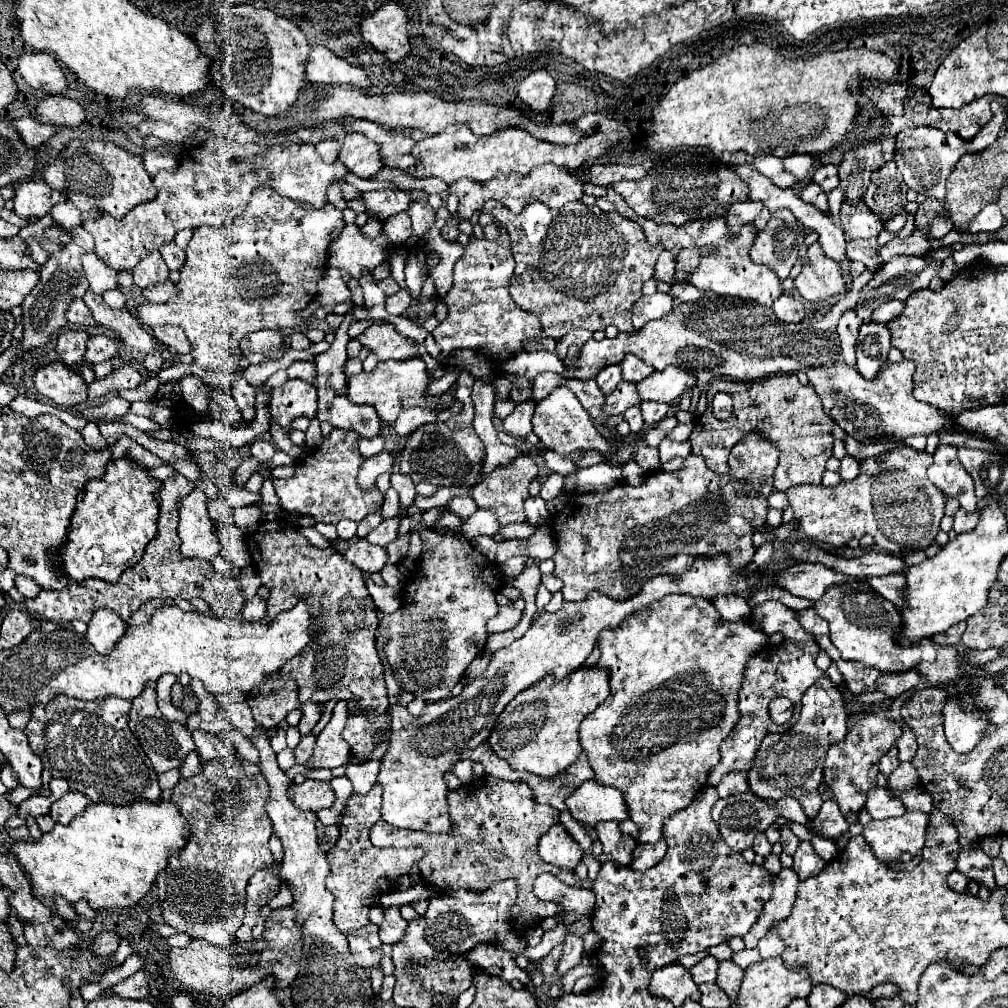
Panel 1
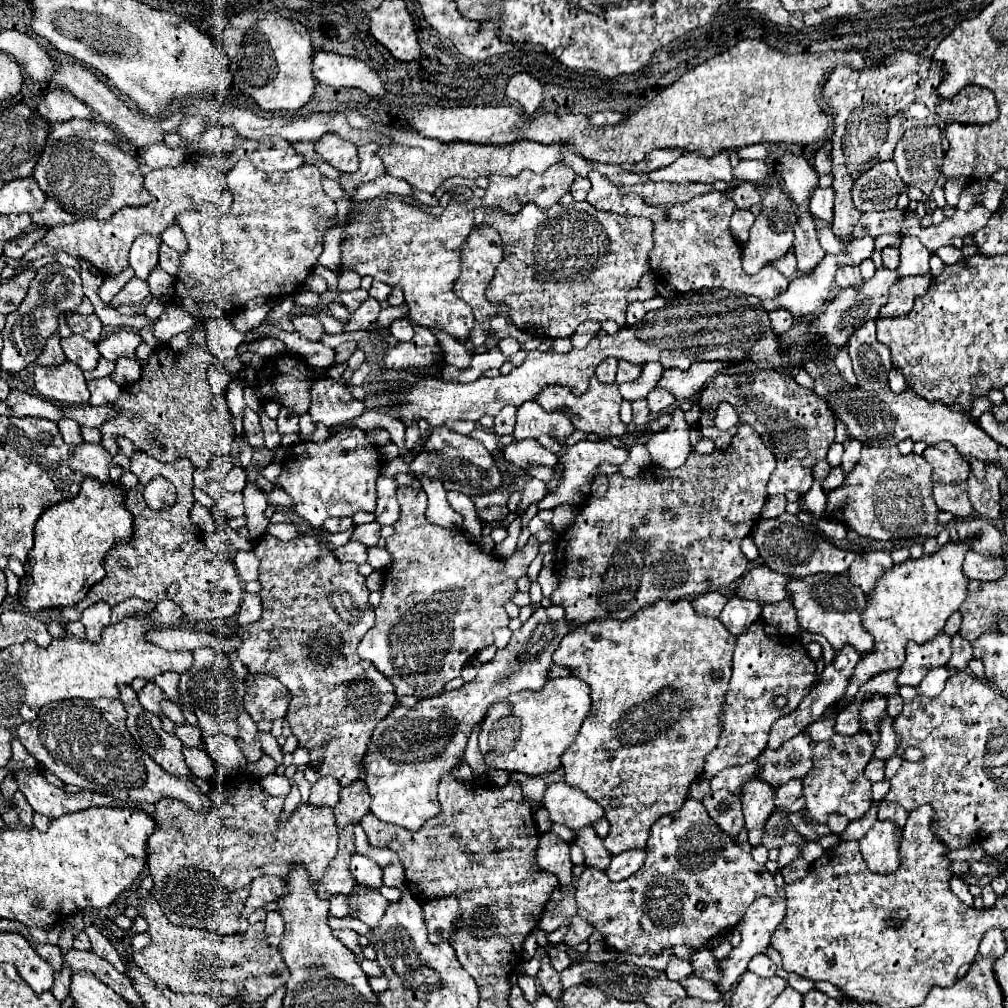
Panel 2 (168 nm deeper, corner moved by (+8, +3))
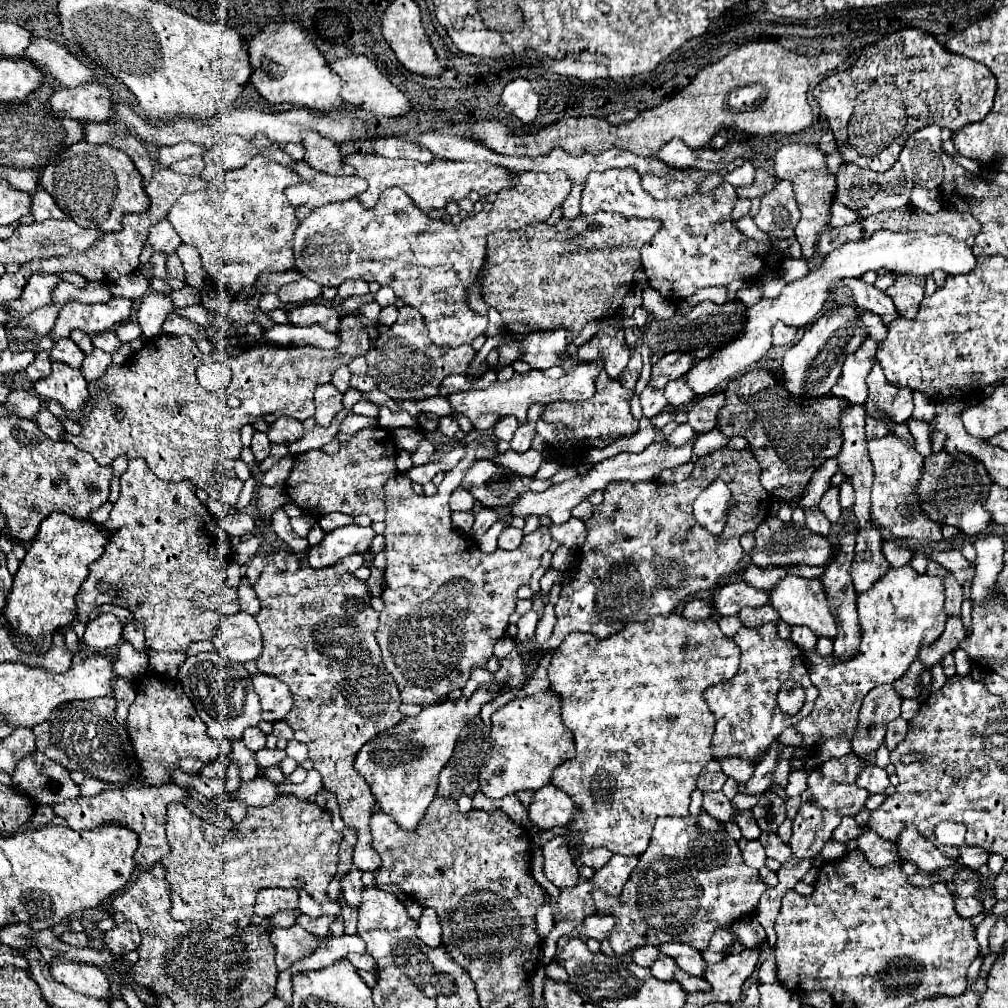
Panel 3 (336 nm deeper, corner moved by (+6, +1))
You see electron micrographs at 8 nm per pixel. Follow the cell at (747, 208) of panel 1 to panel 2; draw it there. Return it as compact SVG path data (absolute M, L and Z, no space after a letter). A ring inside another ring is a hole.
M739 184L735 188L727 190L727 196L731 196L737 204L737 208L751 208L753 204L761 204L761 196L757 192L757 184Z

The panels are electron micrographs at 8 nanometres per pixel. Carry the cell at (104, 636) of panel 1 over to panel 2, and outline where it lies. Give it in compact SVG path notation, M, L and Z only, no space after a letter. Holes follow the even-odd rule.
M103 602L93 604L91 608L87 608L87 612L83 612L81 622L85 626L85 634L89 642L99 642L101 640L101 632L111 624L111 608Z

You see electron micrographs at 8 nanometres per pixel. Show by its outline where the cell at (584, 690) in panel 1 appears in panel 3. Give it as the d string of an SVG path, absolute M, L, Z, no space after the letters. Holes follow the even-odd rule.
M553 690L511 700L509 704L499 708L491 716L491 722L493 722L493 728L489 734L491 748L485 756L485 762L483 762L481 774L479 774L481 792L489 798L503 798L507 794L515 794L517 790L539 790L551 782L551 774L561 762L571 760L575 756L573 734L561 722L561 696L557 696Z

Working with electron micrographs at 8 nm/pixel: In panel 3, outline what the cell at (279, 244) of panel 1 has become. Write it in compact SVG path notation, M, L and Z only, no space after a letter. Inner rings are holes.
M255 156L243 168L223 174L207 190L181 196L167 220L185 244L199 250L213 284L237 296L253 288L263 272L295 270L291 240L299 220L297 208L285 198L285 190L297 182L303 182L303 178L291 168L275 164L265 156ZM213 258L221 258L221 262L213 266Z

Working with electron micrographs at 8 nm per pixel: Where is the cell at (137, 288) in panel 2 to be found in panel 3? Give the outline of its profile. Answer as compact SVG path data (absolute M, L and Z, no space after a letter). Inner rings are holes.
M111 298L103 304L81 304L69 302L61 308L59 318L53 328L53 338L67 338L73 328L83 332L107 332L129 318L133 300L131 298Z

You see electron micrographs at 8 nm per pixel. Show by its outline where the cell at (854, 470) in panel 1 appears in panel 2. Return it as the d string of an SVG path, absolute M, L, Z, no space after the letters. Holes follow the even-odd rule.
M833 468L831 470L831 474L821 482L821 486L823 486L823 492L831 492L831 490L837 490L841 484L843 484L843 480L845 480L845 474L843 474L843 470L841 468Z

